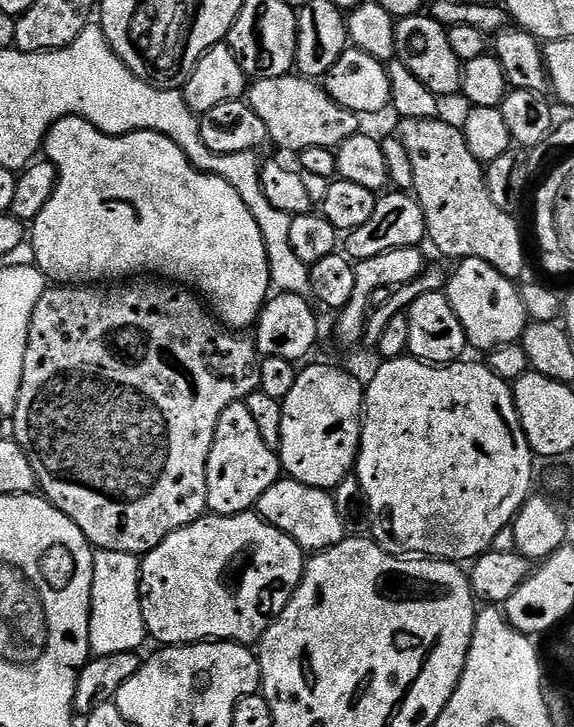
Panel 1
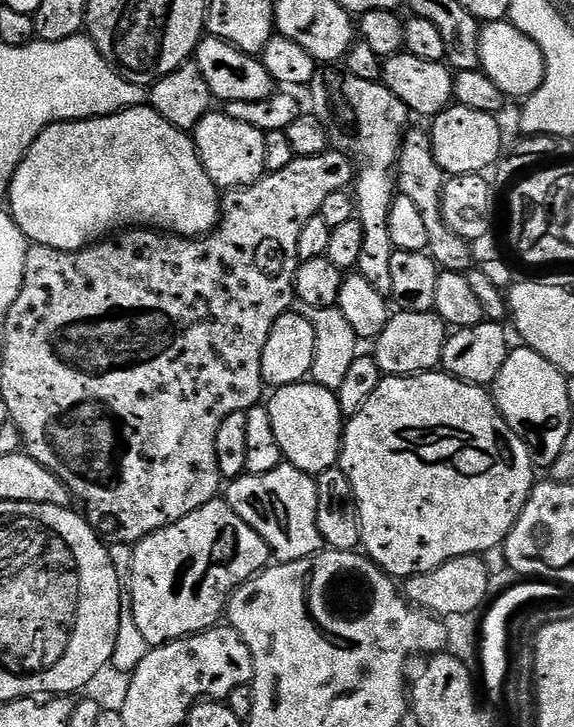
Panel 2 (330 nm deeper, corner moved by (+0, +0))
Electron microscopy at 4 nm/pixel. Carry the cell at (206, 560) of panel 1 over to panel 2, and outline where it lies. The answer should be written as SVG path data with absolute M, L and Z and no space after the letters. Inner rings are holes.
M217 498L206 502L206 506L194 510L194 514L186 514L186 518L150 534L133 547L126 596L132 601L134 626L138 626L149 646L168 644L171 640L182 640L186 636L207 632L221 623L229 596L256 573L263 572L269 564L267 542L254 529L246 526L238 514L234 514L227 499Z

